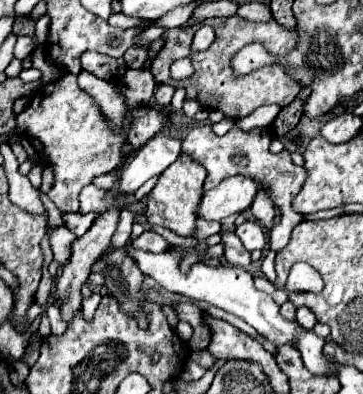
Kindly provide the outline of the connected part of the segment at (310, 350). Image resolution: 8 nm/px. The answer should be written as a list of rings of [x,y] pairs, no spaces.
[[[128,244],[126,252],[138,264],[138,268],[144,272],[144,276],[154,278],[164,290],[168,290],[172,294],[186,296],[190,300],[208,302],[212,306],[218,306],[218,308],[230,312],[230,314],[242,318],[244,322],[248,322],[260,336],[264,336],[272,344],[286,344],[286,342],[296,340],[296,346],[300,348],[300,354],[304,360],[304,366],[312,374],[322,374],[322,372],[334,368],[332,360],[322,354],[324,338],[316,336],[312,330],[304,330],[298,322],[288,322],[286,318],[282,318],[278,312],[280,308],[274,304],[274,300],[268,294],[254,287],[254,277],[248,270],[238,268],[238,266],[224,266],[224,264],[222,266],[206,266],[202,262],[196,262],[194,266],[190,266],[188,272],[180,272],[180,254],[174,250],[154,254],[154,252],[144,252],[144,250],[134,250]]]

